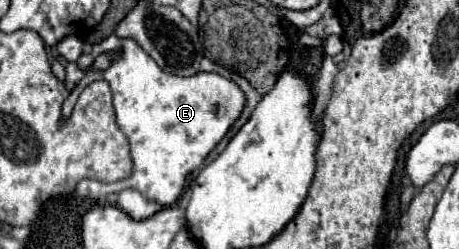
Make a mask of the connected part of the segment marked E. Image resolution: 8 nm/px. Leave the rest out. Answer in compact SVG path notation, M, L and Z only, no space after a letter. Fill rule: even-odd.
M109 35L101 43L93 45L91 53L83 53L77 59L77 65L87 71L93 65L95 55L105 51L121 51L121 57L111 63L107 71L91 71L75 85L63 103L61 121L71 115L77 103L77 95L81 95L89 83L105 79L113 91L117 125L127 135L131 145L133 173L131 177L115 183L81 179L75 187L75 193L81 199L89 197L97 201L109 193L119 193L131 187L141 191L145 197L169 207L179 199L185 187L185 177L203 163L207 153L237 121L245 105L245 95L233 81L217 73L197 73L193 77L169 75L161 71L157 63L153 63L153 59L149 59L149 55L145 55L145 51L133 39L119 39L117 35Z

